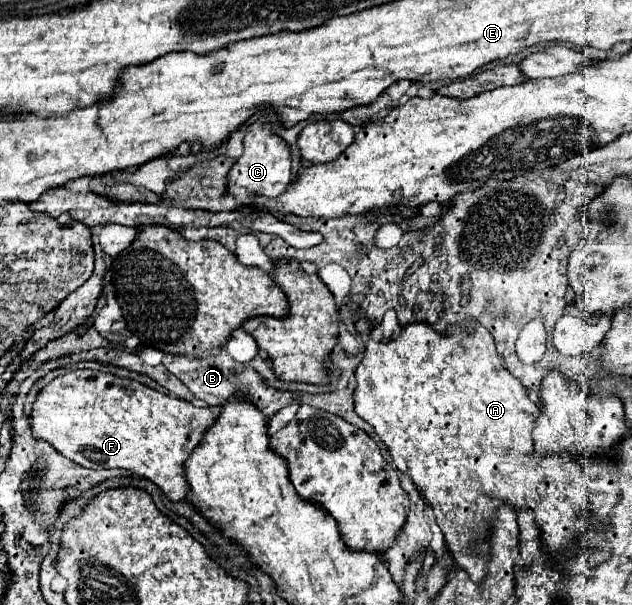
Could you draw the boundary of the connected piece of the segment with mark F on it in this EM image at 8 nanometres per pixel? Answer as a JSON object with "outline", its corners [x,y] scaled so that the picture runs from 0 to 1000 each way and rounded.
{"outline":[[[133,610],[133,623],[104,617],[79,630],[57,653],[44,693],[54,726],[79,732],[104,759],[142,775],[203,775],[247,798],[272,828],[288,828],[297,812],[291,762],[339,699],[342,683],[218,630]]]}

